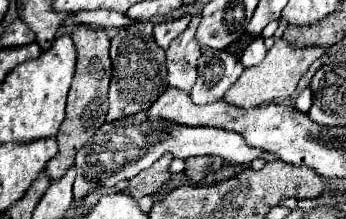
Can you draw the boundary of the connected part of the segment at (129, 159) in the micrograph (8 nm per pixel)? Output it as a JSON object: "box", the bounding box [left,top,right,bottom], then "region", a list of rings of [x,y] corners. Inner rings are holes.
{"box":[74,114,278,202],"region":[[[134,114],[122,118],[120,122],[106,122],[92,140],[76,154],[76,180],[74,180],[74,200],[82,202],[98,186],[114,186],[120,180],[130,180],[142,170],[150,168],[162,154],[170,152],[174,158],[190,158],[190,156],[220,156],[228,164],[250,164],[256,158],[264,158],[266,162],[278,160],[278,154],[250,148],[238,132],[222,130],[222,128],[188,128],[176,126],[168,120],[152,120],[144,114]]]}

